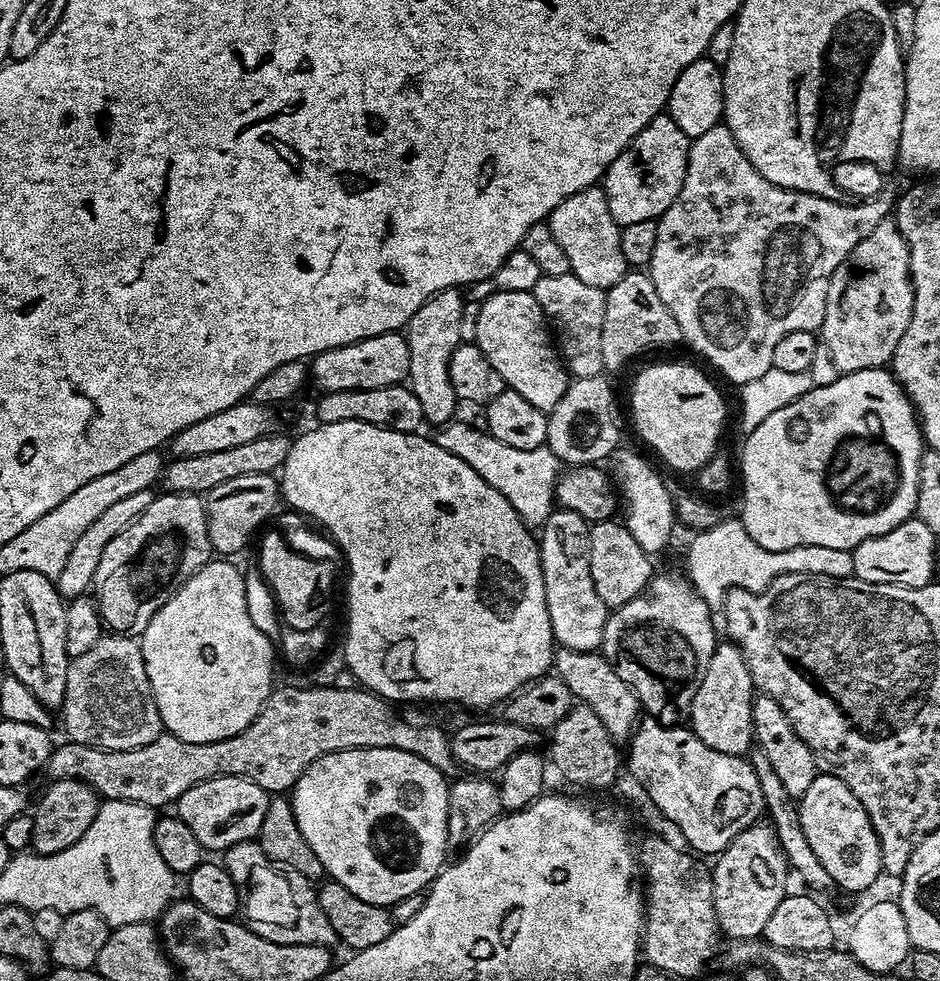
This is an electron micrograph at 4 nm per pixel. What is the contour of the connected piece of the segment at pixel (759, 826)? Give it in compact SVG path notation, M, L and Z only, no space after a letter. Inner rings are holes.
M757 822L742 830L742 834L734 837L726 850L715 857L714 863L710 871L717 929L735 942L752 942L763 937L770 914L774 914L778 902L782 902L789 891L790 877L788 859L780 849L771 823Z

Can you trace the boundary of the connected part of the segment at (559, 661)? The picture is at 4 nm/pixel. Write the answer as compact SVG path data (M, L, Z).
M557 647L554 652L554 672L566 682L577 701L583 702L587 708L592 708L594 714L602 718L602 726L606 726L613 740L624 742L631 737L638 724L636 711L639 713L642 705L628 684L618 678L616 667L607 656L599 651L579 652Z

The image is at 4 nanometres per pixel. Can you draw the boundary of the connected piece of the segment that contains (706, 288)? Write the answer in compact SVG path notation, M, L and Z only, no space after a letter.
M721 122L715 124L706 134L695 137L688 150L688 165L686 178L682 182L682 190L678 198L658 217L658 242L654 242L654 254L646 266L648 277L654 282L654 290L658 290L658 298L666 302L666 310L674 314L680 327L683 343L688 343L700 356L705 356L722 375L733 380L736 386L746 382L754 382L754 378L762 378L766 370L770 370L774 362L774 346L786 338L786 334L794 334L794 330L816 332L822 326L826 314L826 298L828 287L832 281L834 270L842 266L842 262L858 246L866 234L870 234L883 220L889 219L894 208L894 192L891 187L883 187L872 199L863 202L850 202L852 204L839 204L828 196L815 196L809 192L789 192L783 188L774 187L768 179L746 158L746 154L738 146L734 134L728 125Z

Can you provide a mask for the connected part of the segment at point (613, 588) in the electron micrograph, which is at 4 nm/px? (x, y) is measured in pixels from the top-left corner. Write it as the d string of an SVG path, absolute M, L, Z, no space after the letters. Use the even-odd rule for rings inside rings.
M615 519L602 520L593 523L590 528L590 574L594 578L594 590L598 590L598 598L602 598L602 602L606 602L606 606L611 610L620 608L626 602L630 602L634 598L638 598L644 592L645 586L654 575L652 569L653 557L639 546L634 540L630 530L623 523L617 522Z

